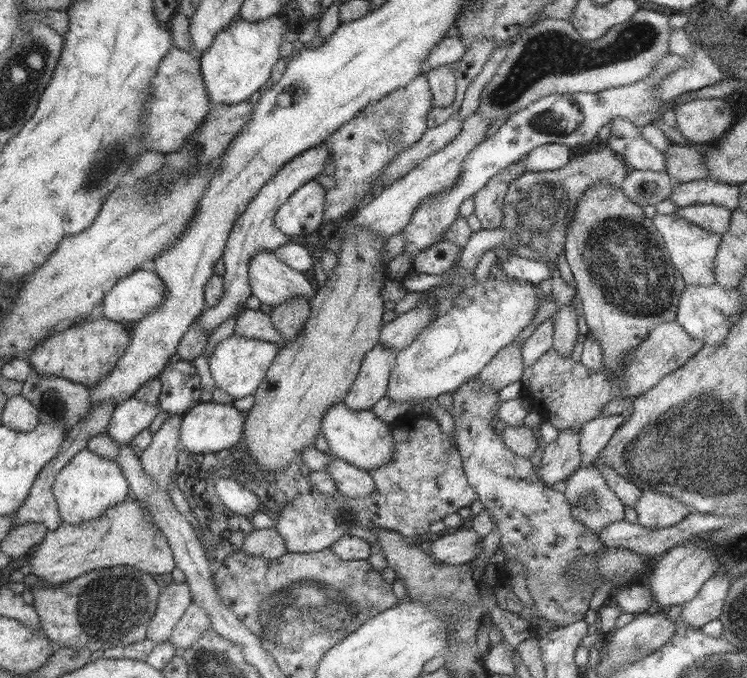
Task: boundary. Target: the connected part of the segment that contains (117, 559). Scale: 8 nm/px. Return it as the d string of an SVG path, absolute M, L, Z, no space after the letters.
M130 497L114 506L108 508L104 515L98 519L86 523L71 525L62 523L56 531L48 531L44 541L42 541L34 553L34 557L29 562L32 566L32 575L40 577L40 582L49 585L59 585L74 580L84 573L90 572L95 568L108 568L117 566L134 567L148 574L162 575L172 572L177 566L172 547L168 539L158 530L154 523L149 523L145 519L145 512L136 498Z

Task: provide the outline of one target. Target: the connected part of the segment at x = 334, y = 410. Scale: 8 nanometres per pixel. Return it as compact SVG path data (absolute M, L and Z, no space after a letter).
M340 402L327 408L322 419L321 433L329 444L330 454L348 461L365 471L379 467L390 460L393 449L391 424L384 422L371 410L352 410Z

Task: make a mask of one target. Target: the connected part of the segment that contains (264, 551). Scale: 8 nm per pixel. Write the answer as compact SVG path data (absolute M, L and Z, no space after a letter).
M275 527L264 528L264 530L254 529L245 538L240 550L247 555L265 559L275 559L289 551L284 538Z

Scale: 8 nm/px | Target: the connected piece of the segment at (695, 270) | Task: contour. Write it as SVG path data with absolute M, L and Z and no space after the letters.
M675 213L660 214L653 216L656 229L661 232L665 240L666 251L668 251L672 263L684 278L685 285L692 287L708 287L716 283L714 278L714 260L719 252L721 236L715 232L708 232L693 222L678 216Z

